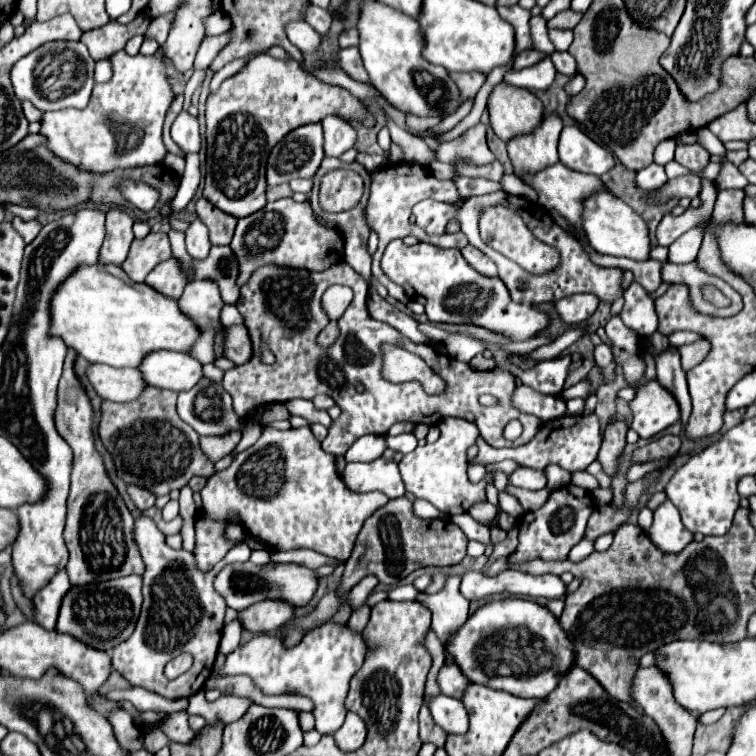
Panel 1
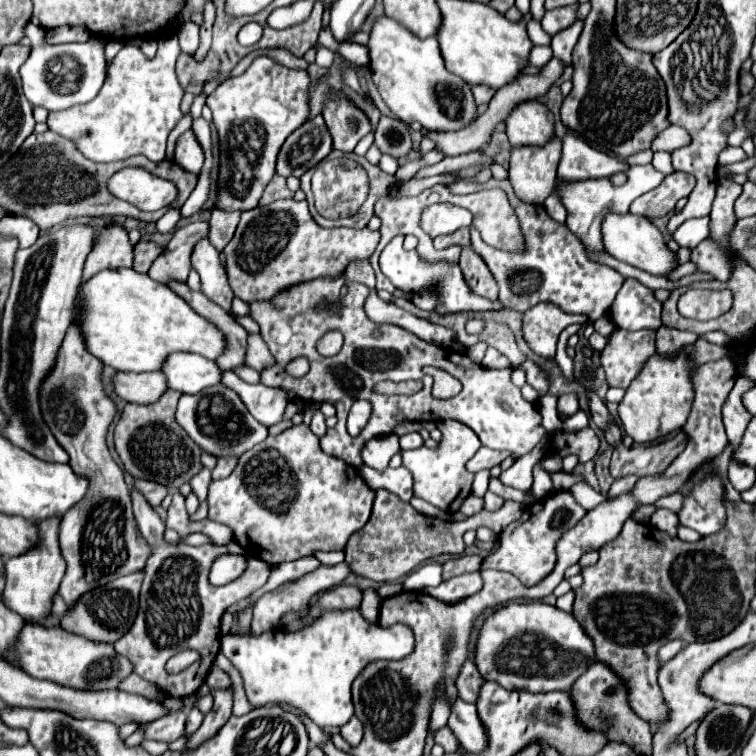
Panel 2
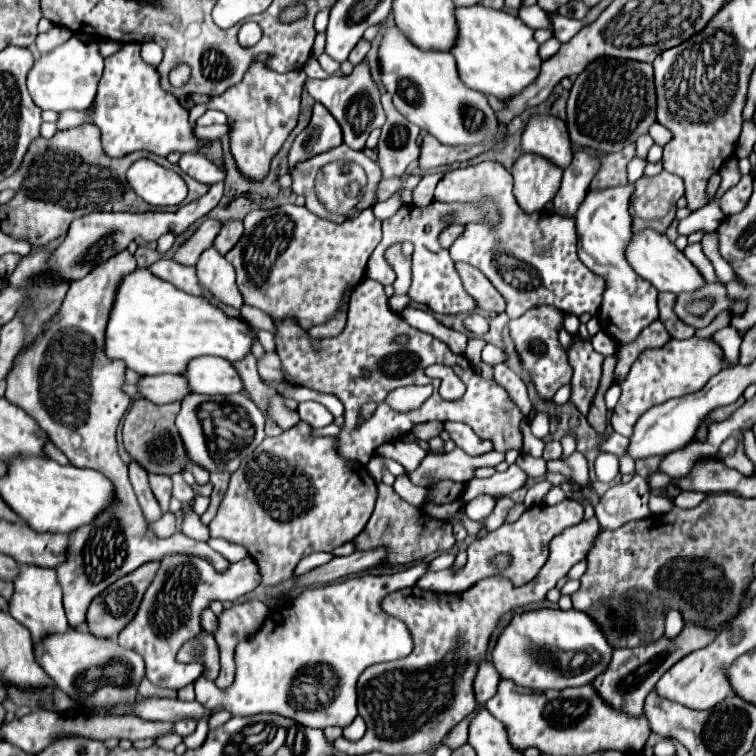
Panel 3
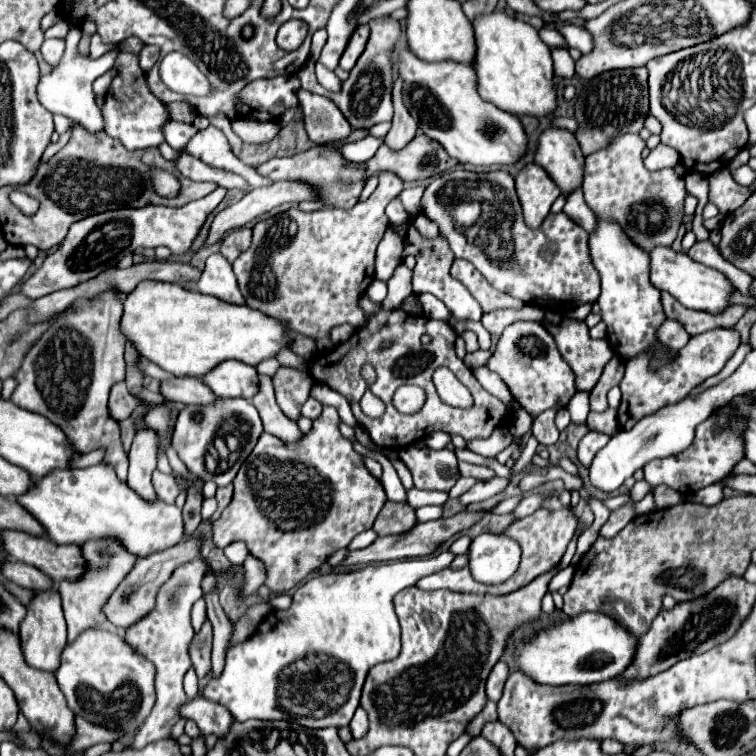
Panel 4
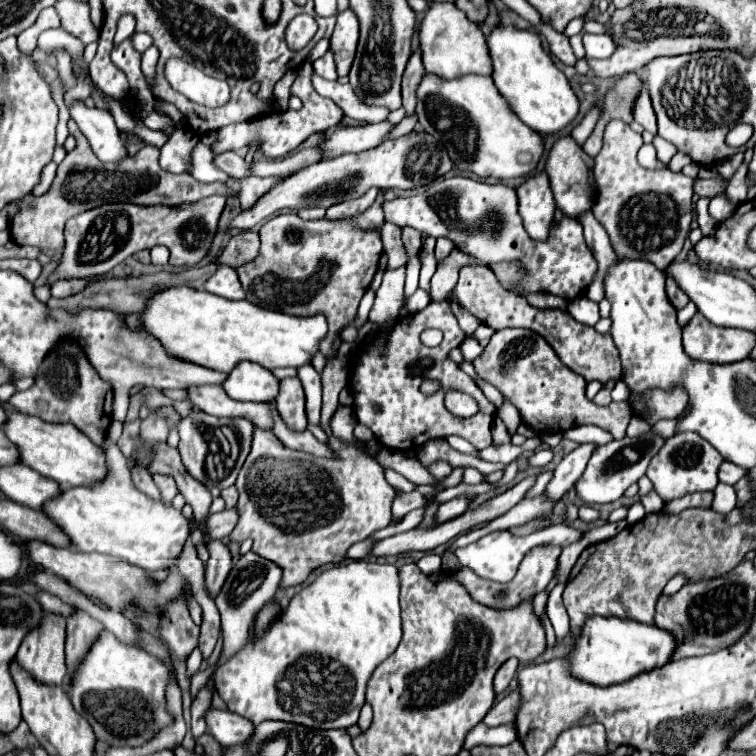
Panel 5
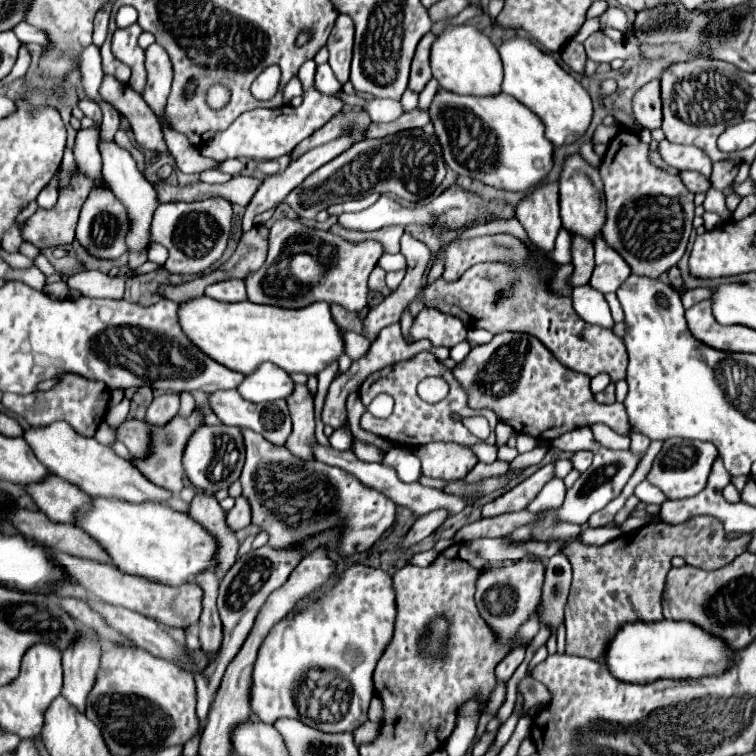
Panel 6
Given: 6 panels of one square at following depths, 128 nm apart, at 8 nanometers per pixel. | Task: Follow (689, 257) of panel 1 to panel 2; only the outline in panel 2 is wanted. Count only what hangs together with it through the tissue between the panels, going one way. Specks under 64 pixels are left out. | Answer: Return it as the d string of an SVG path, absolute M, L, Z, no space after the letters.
M702 216L702 218L696 218L696 220L686 220L684 224L680 224L680 228L676 228L674 240L680 246L696 248L704 238L708 238L708 224L710 224L710 216Z

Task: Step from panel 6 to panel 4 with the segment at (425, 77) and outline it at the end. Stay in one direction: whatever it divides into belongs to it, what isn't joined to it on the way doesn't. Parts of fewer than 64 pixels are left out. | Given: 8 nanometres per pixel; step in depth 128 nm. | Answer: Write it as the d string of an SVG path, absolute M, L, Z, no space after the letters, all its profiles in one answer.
M396 78L394 82L392 98L394 98L394 118L392 118L392 128L386 134L386 144L392 150L400 150L416 136L418 124L414 122L414 118L410 116L408 108L402 102L402 80L400 78Z

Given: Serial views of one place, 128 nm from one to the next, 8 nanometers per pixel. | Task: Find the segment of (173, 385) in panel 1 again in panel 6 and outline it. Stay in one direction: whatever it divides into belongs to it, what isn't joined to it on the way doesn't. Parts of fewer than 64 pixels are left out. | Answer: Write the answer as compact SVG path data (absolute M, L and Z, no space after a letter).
M264 362L246 380L238 386L238 392L244 400L250 402L272 402L288 398L292 394L294 380L282 368L276 368L272 362Z

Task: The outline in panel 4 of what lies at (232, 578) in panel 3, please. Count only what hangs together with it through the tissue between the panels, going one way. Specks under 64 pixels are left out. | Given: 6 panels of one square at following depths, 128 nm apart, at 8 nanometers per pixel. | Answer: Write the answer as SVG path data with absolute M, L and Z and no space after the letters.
M202 558L186 562L180 568L176 568L170 580L160 588L156 598L156 608L146 618L142 618L140 622L136 622L126 630L126 642L138 652L142 652L156 666L156 704L152 708L152 714L144 722L144 726L134 736L134 742L130 744L130 748L144 748L150 742L170 738L172 726L180 720L180 716L176 716L176 708L180 708L180 704L188 700L182 688L182 678L186 670L192 666L192 660L188 654L190 642L194 638L194 628L190 624L190 610L192 610L192 604L202 594L200 582L204 572L206 572L206 564L202 562Z

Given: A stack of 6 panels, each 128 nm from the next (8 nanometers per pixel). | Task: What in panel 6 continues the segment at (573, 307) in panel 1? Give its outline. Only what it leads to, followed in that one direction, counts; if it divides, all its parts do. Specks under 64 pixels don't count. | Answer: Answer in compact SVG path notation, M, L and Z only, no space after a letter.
M516 332L496 334L492 342L474 346L470 354L460 364L456 364L452 374L460 382L464 392L468 392L468 404L472 408L488 408L496 412L496 416L508 426L512 426L514 432L524 432L538 440L554 440L564 432L570 432L580 426L606 424L622 436L628 434L628 416L626 416L624 404L620 402L614 402L610 406L598 404L590 392L590 378L586 374L580 374L562 366L552 356L552 352L544 344L540 344L538 338L530 334L516 334Z

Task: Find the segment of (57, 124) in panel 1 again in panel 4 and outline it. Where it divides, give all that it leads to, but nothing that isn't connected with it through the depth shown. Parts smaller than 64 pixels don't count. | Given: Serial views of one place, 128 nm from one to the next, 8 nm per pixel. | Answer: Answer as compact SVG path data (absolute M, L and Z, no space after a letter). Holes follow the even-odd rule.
M120 52L114 68L118 74L114 76L110 90L106 94L106 106L102 108L106 120L106 134L118 138L128 150L144 150L150 146L158 146L164 142L160 126L168 120L166 106L148 90L144 72L138 66L138 56ZM212 125L196 133L192 137L192 140L186 144L186 150L192 156L200 158L204 164L212 166L212 168L224 168L224 170L238 172L240 176L244 176L244 180L250 182L252 188L260 188L260 186L272 184L270 180L258 176L250 166L246 166L244 162L240 162L234 156L234 152L232 152L226 136Z

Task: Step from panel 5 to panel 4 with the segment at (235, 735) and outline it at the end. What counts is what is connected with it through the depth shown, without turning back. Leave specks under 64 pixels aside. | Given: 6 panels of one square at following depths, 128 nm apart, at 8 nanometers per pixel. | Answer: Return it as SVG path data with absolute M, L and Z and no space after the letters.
M196 696L194 700L188 700L180 708L180 714L182 714L182 718L194 720L198 724L202 736L216 734L218 738L224 738L234 724L232 714L224 706L210 702L206 698L200 698L200 696Z

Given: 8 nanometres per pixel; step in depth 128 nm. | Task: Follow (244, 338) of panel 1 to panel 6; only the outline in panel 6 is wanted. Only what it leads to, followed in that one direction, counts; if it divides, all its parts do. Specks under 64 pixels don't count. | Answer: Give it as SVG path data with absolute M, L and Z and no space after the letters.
M296 384L294 394L286 400L292 416L292 434L286 442L286 448L302 460L314 460L312 446L316 444L314 436L314 400L310 390L304 384Z

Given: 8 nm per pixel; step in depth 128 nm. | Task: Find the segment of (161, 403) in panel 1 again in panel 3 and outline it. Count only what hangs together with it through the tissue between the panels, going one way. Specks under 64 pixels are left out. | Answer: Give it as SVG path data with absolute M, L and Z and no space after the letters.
M138 398L132 402L126 418L124 418L124 446L130 452L130 456L140 462L148 472L152 474L176 474L180 470L184 470L188 466L188 456L184 452L182 440L176 432L174 420L176 414L180 412L180 402L172 402L172 404L152 404L150 400Z

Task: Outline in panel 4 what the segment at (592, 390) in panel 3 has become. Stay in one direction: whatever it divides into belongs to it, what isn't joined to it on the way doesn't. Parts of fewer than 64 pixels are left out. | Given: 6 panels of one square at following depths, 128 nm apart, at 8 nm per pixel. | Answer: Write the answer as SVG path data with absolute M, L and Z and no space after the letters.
M564 318L560 324L552 324L552 322L544 320L544 326L546 326L546 330L554 336L556 346L558 346L562 358L564 358L564 360L568 362L568 366L574 370L574 374L576 374L576 388L578 388L578 390L592 390L592 388L596 386L596 382L600 380L604 366L606 366L606 364L612 360L612 356L614 356L610 344L608 344L608 338L592 340L590 334L588 334L586 322L580 324L580 320L572 320L572 318Z

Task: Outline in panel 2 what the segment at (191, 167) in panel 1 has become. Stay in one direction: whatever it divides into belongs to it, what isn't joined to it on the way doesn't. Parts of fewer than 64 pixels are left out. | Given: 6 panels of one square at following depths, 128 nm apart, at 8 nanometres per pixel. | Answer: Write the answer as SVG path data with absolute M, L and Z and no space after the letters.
M170 210L168 214L164 214L158 222L156 222L156 228L160 234L168 234L168 232L174 232L176 224L180 220L180 210Z

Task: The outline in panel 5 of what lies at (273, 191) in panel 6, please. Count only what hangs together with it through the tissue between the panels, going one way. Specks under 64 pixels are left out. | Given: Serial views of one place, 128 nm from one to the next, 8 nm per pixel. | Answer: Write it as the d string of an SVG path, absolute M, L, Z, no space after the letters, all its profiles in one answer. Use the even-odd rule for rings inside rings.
M386 120L380 124L364 124L364 126L338 126L334 134L318 144L322 160L330 160L334 156L342 156L348 152L362 152L368 148L376 148L386 140L386 136L396 126ZM248 176L248 178L244 178L240 184L242 210L252 208L252 204L256 204L256 200L260 200L260 196L264 196L264 192L268 192L268 188L272 188L272 184L278 184L284 178L286 176L268 176L268 178Z

